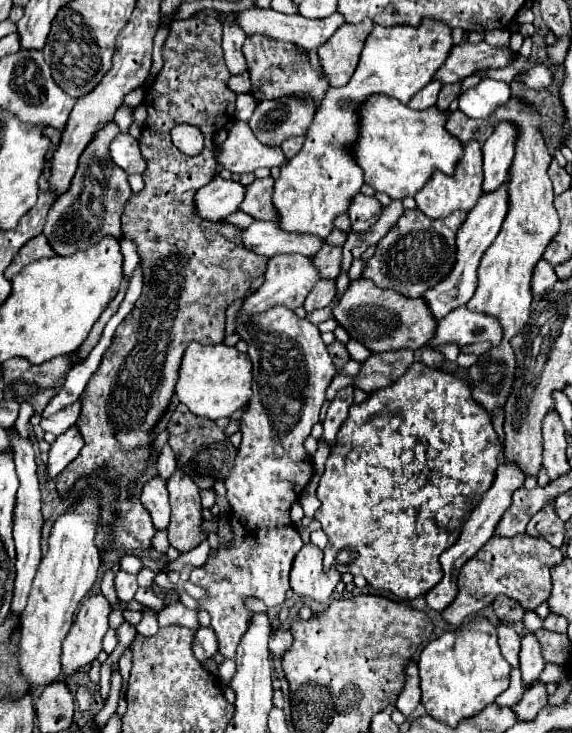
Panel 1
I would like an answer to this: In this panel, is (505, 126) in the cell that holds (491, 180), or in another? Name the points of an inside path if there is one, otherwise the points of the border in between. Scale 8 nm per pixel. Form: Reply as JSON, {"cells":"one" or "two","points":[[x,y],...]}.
{"cells":"one","points":[[489,177],[499,159]]}

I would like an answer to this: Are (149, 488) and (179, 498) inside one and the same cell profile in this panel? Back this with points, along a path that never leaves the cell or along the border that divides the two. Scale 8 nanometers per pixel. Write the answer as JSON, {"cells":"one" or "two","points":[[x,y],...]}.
{"cells":"two","points":[[166,482],[169,491],[169,502],[171,505],[171,517],[167,530]]}

